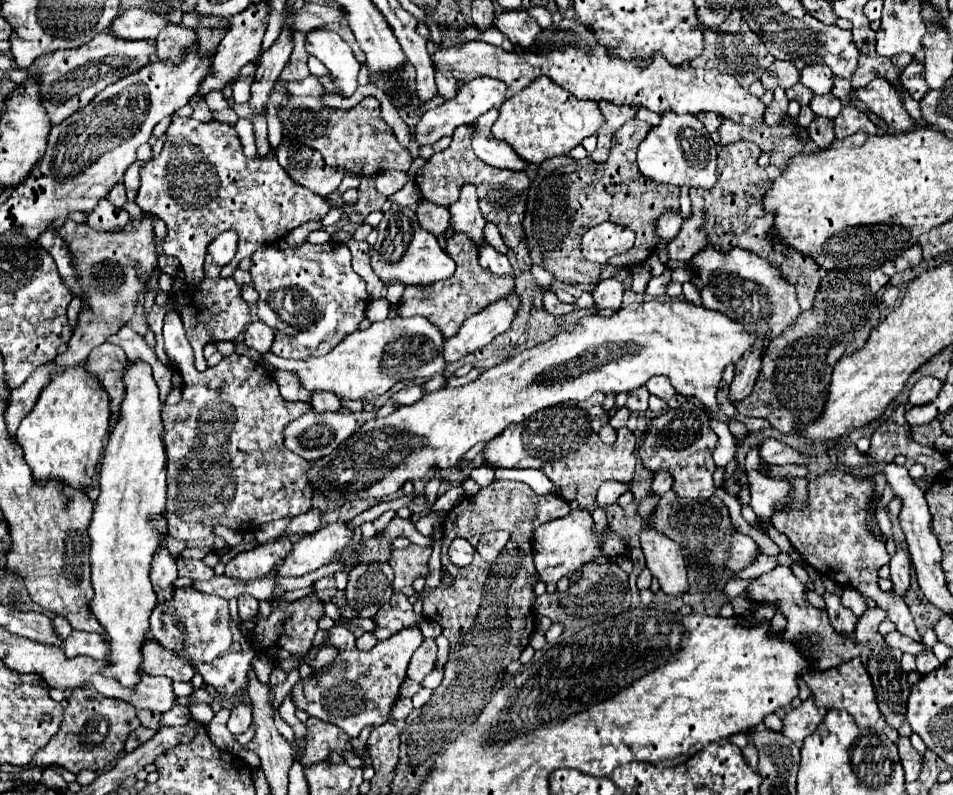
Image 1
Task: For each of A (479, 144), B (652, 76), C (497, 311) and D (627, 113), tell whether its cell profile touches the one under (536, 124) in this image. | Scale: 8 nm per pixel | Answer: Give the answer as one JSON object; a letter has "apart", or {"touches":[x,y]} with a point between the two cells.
{"A":{"touches":[504,140]},"B":{"touches":[557,84]},"C":"apart","D":{"touches":[602,116]}}

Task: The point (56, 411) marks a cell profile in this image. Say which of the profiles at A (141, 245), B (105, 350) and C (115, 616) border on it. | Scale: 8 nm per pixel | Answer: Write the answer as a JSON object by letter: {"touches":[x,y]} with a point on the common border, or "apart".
{"A":{"touches":[40,392]},"B":{"touches":[103,388]},"C":{"touches":[104,449]}}

